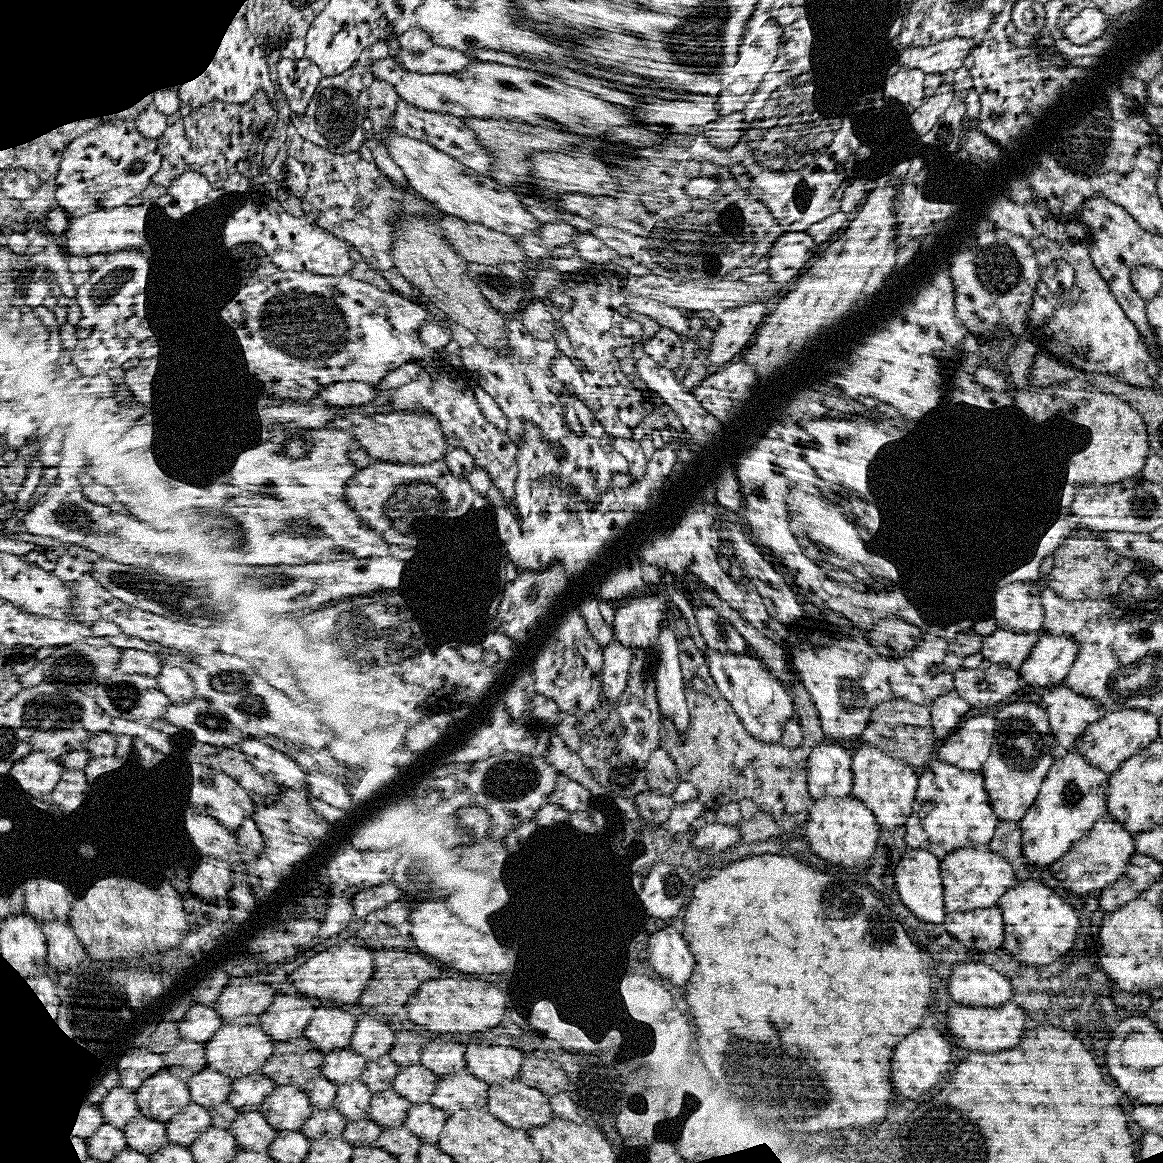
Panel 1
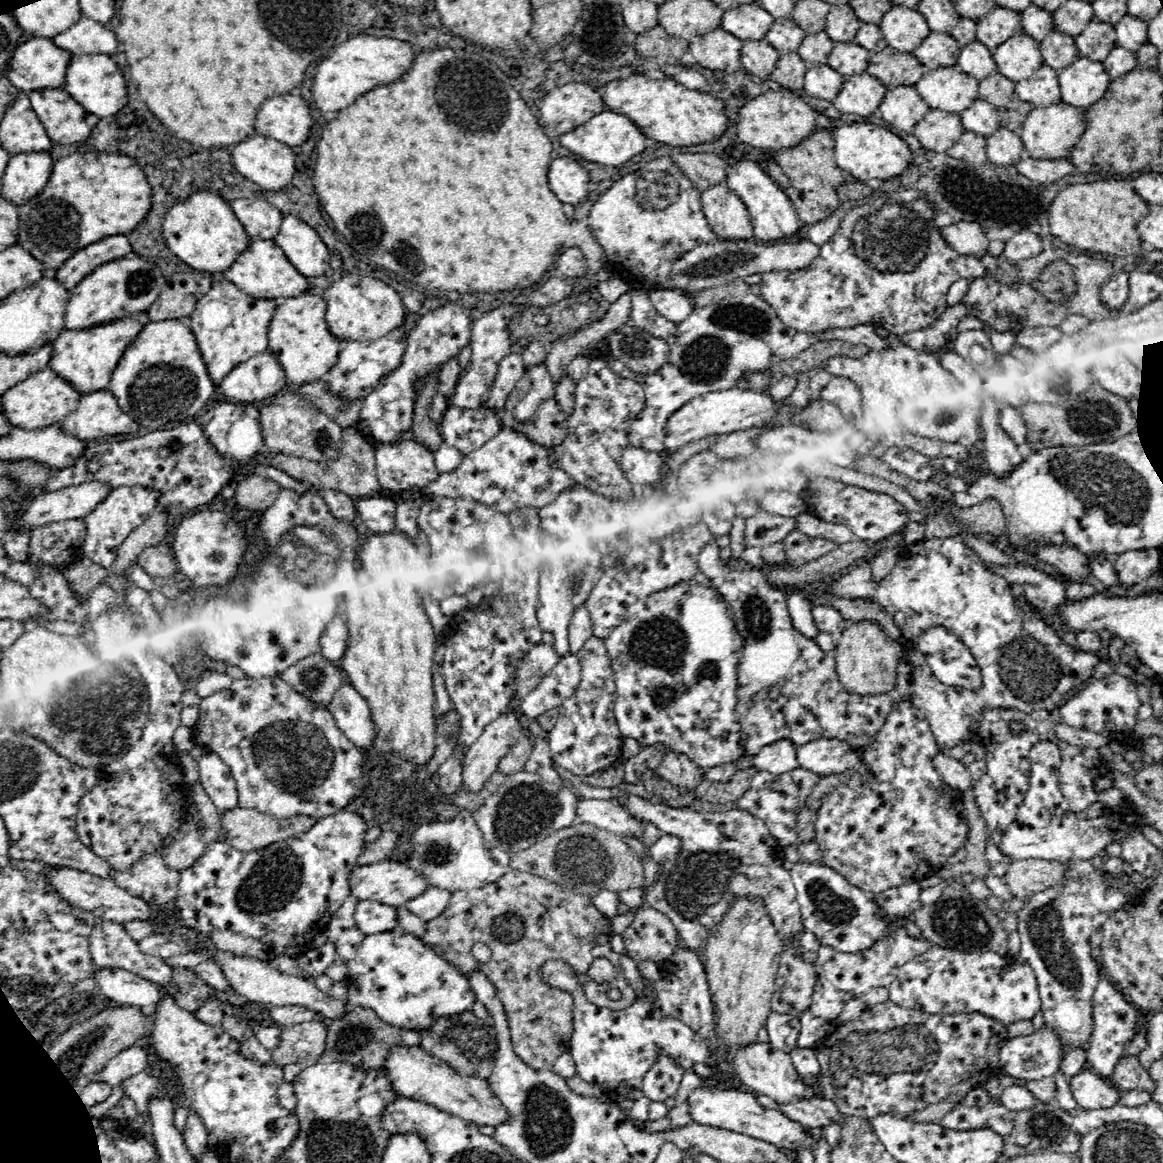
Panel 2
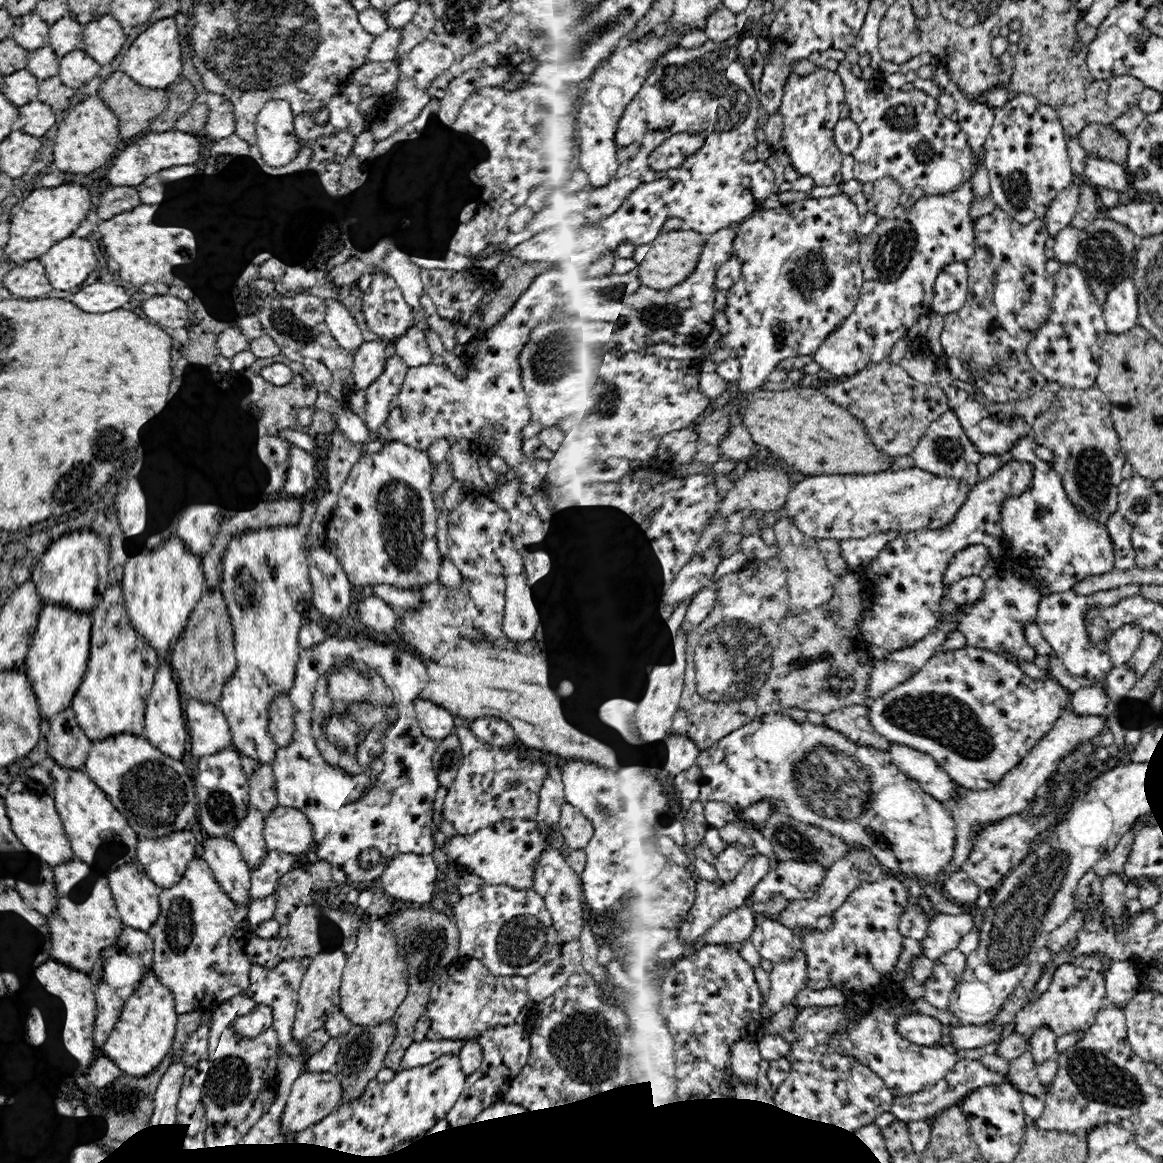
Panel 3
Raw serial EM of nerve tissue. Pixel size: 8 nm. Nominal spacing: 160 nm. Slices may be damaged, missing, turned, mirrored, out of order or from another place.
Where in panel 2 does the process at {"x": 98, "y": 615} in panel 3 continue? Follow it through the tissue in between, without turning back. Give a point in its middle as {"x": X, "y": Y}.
{"x": 230, "y": 327}

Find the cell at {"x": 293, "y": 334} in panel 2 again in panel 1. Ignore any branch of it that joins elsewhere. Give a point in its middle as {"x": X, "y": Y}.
{"x": 889, "y": 789}

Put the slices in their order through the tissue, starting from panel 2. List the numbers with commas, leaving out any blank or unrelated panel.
2, 3, 1

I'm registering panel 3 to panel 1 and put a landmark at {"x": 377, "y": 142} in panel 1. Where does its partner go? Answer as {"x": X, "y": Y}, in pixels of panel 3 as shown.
{"x": 897, "y": 479}

